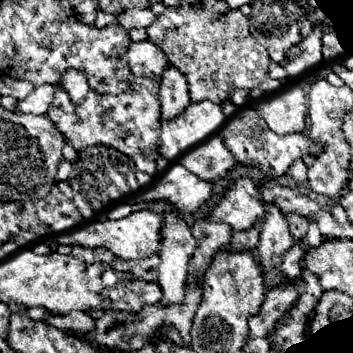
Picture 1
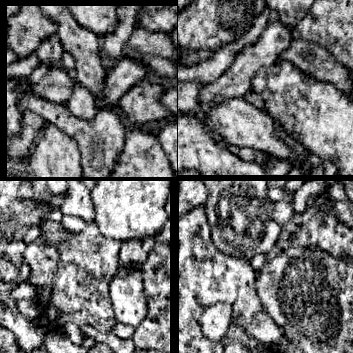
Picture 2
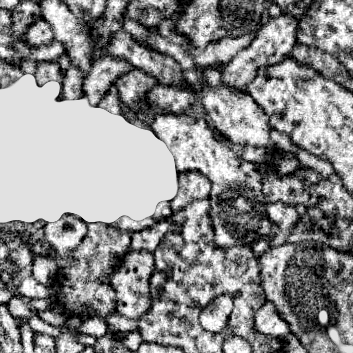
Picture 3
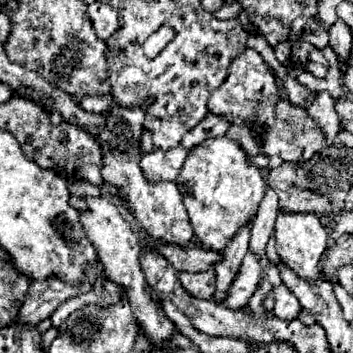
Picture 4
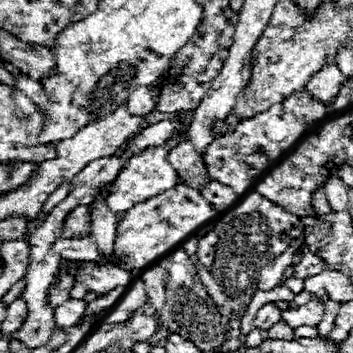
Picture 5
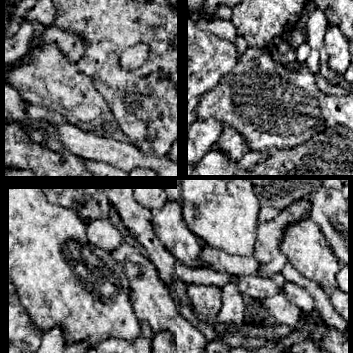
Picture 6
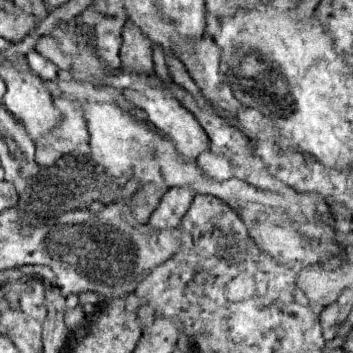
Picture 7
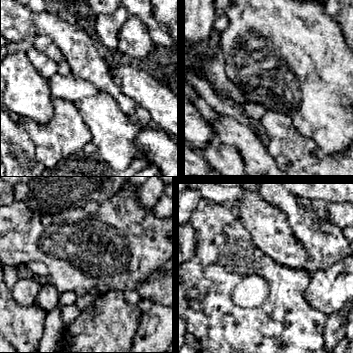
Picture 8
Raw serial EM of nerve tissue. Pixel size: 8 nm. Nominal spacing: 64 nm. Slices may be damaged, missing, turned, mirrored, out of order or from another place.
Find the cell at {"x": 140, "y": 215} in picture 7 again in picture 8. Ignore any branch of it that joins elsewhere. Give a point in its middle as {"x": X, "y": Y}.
{"x": 152, "y": 188}

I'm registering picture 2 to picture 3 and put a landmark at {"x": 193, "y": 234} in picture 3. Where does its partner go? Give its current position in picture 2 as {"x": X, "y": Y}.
{"x": 195, "y": 238}

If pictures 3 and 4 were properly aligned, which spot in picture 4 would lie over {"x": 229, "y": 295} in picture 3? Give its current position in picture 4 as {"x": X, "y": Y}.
{"x": 148, "y": 50}

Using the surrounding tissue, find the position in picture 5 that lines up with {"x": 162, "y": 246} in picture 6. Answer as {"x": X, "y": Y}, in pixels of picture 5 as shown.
{"x": 125, "y": 161}

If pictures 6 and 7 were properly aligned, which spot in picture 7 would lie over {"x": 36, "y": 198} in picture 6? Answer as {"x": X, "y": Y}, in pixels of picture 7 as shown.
{"x": 325, "y": 158}

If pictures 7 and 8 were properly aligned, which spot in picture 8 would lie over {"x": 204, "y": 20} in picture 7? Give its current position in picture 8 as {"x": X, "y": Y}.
{"x": 212, "y": 18}

